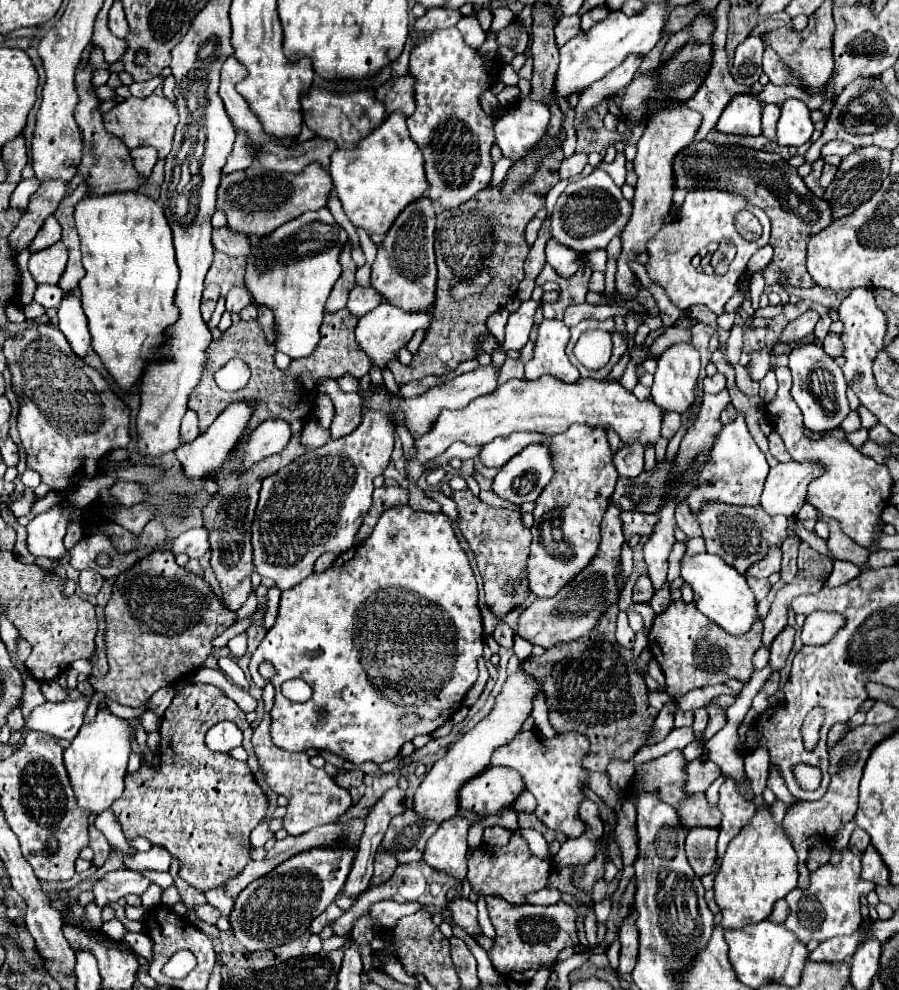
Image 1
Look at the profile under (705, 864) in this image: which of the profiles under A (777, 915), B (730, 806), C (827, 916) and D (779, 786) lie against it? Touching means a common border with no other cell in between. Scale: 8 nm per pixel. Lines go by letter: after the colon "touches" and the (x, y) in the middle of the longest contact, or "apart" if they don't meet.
A: apart
B: touches (715, 846)
C: apart
D: apart

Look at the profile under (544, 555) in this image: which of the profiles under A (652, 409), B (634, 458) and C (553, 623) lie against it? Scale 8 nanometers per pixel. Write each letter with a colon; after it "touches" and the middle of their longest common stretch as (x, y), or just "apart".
A: touches (578, 423)
B: touches (614, 465)
C: touches (587, 563)

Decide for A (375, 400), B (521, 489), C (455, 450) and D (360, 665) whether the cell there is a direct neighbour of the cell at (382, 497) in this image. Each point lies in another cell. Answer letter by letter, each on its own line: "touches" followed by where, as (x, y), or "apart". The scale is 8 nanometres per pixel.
A: touches (364, 516)
B: apart
C: apart
D: touches (378, 520)

